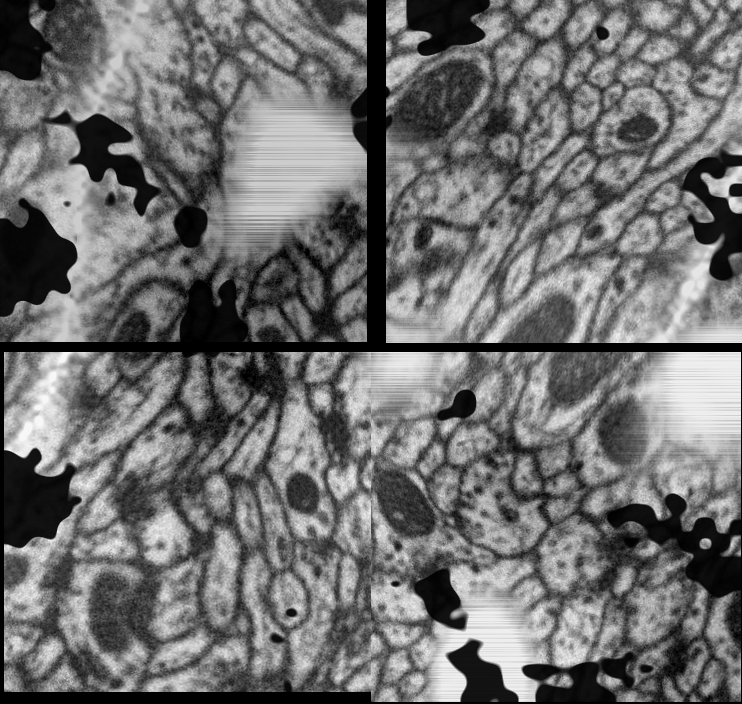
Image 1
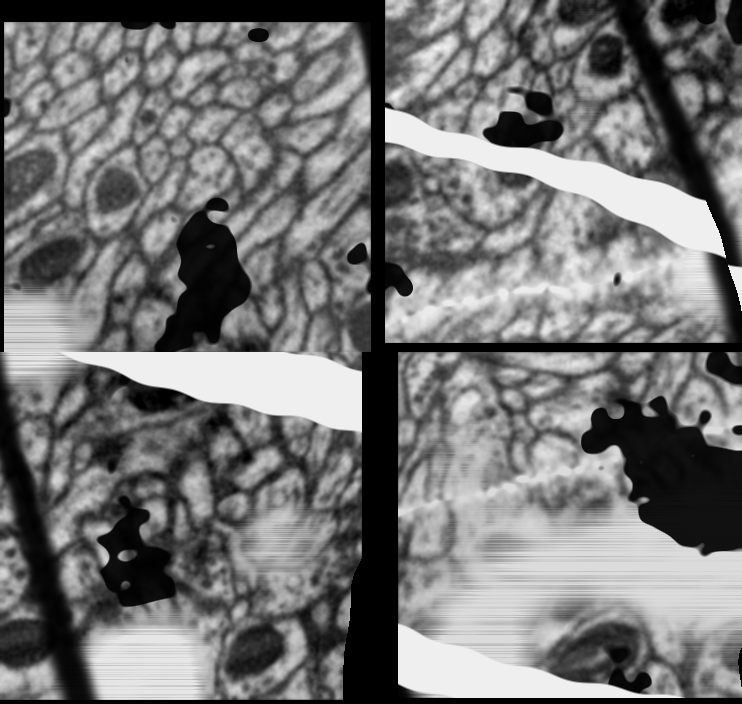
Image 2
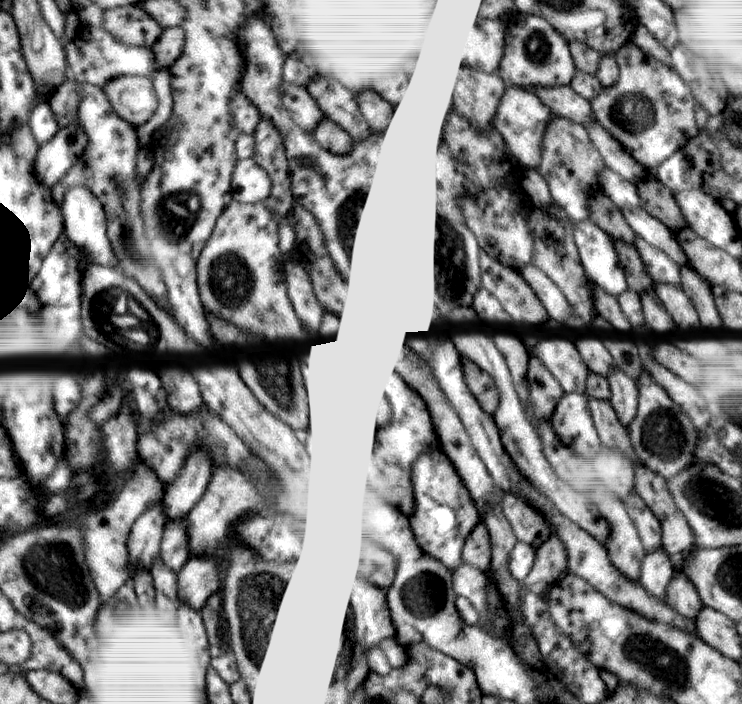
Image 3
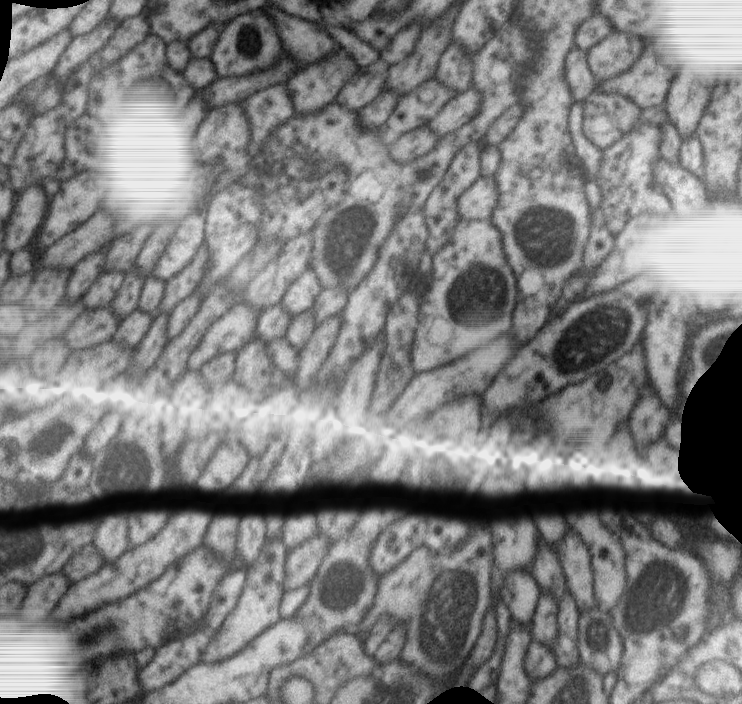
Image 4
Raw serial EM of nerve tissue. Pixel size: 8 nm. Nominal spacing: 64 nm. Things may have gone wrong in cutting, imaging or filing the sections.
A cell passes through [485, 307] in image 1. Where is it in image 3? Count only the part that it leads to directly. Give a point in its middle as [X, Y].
[680, 594]

